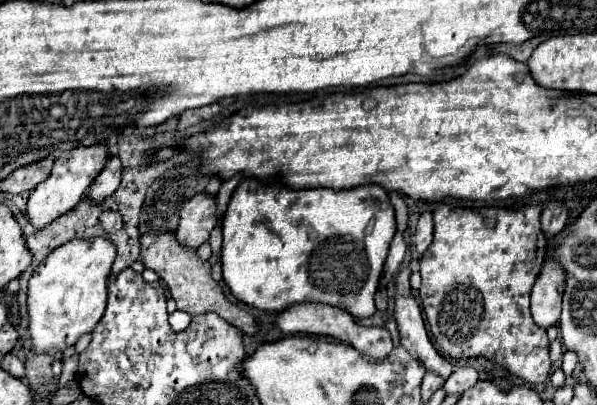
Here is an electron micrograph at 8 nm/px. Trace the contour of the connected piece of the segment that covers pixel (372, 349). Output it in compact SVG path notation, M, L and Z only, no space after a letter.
M302 303L294 305L280 315L276 315L276 325L284 333L314 333L314 335L326 335L340 339L352 347L356 347L360 353L372 357L372 359L384 359L392 351L394 343L390 333L384 327L364 327L358 325L352 315L340 307L330 307L330 305L320 305L320 303Z

